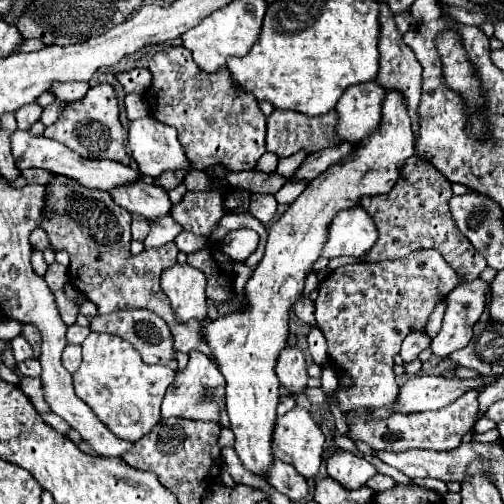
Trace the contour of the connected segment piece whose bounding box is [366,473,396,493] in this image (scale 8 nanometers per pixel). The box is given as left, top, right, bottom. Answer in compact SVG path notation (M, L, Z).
M374 475L368 483L366 483L368 487L374 487L374 491L376 493L380 493L380 491L386 491L386 489L392 489L396 483L392 481L392 477L388 477L388 475Z

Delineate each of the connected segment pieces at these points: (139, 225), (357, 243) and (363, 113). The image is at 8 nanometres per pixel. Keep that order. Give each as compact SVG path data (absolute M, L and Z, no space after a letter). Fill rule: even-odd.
M134 219L131 224L132 239L144 241L150 231L150 225L147 220Z
M350 207L338 211L328 227L328 241L320 257L334 259L342 255L362 257L366 255L378 239L378 231L370 215L362 207Z
M376 81L352 85L338 101L338 135L350 143L358 143L374 133L382 121L382 95L384 89Z

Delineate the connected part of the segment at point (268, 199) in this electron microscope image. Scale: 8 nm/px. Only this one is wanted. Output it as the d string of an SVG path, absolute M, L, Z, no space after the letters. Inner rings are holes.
M252 193L250 195L250 215L254 215L258 221L262 223L268 223L274 219L276 215L276 199L274 195L258 195L258 193Z

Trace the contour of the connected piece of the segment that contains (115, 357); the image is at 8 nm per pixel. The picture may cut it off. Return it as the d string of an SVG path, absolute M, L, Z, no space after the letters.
M90 333L84 341L84 361L72 375L76 395L120 439L138 441L160 423L160 405L176 371L164 365L146 365L138 351L110 333Z

